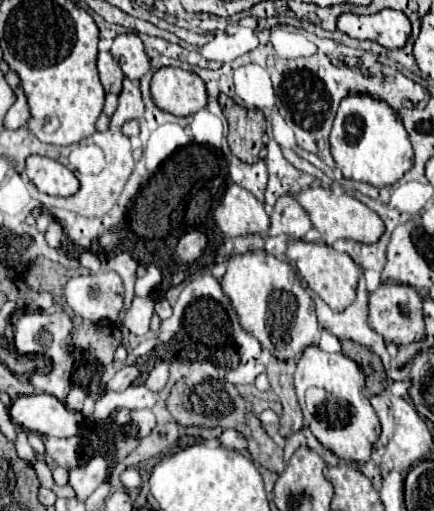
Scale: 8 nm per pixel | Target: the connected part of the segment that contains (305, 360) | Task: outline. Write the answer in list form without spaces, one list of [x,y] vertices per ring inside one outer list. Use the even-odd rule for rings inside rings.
[[[309,347],[303,351],[297,363],[295,391],[299,397],[299,407],[303,411],[305,425],[311,429],[311,433],[325,449],[335,453],[339,459],[355,461],[359,465],[369,461],[373,445],[379,439],[381,425],[377,413],[369,403],[365,389],[365,375],[357,367],[357,363],[353,363],[343,353],[325,353],[319,347]],[[311,387],[321,391],[315,393],[315,401],[307,401],[305,397],[305,393]]]

